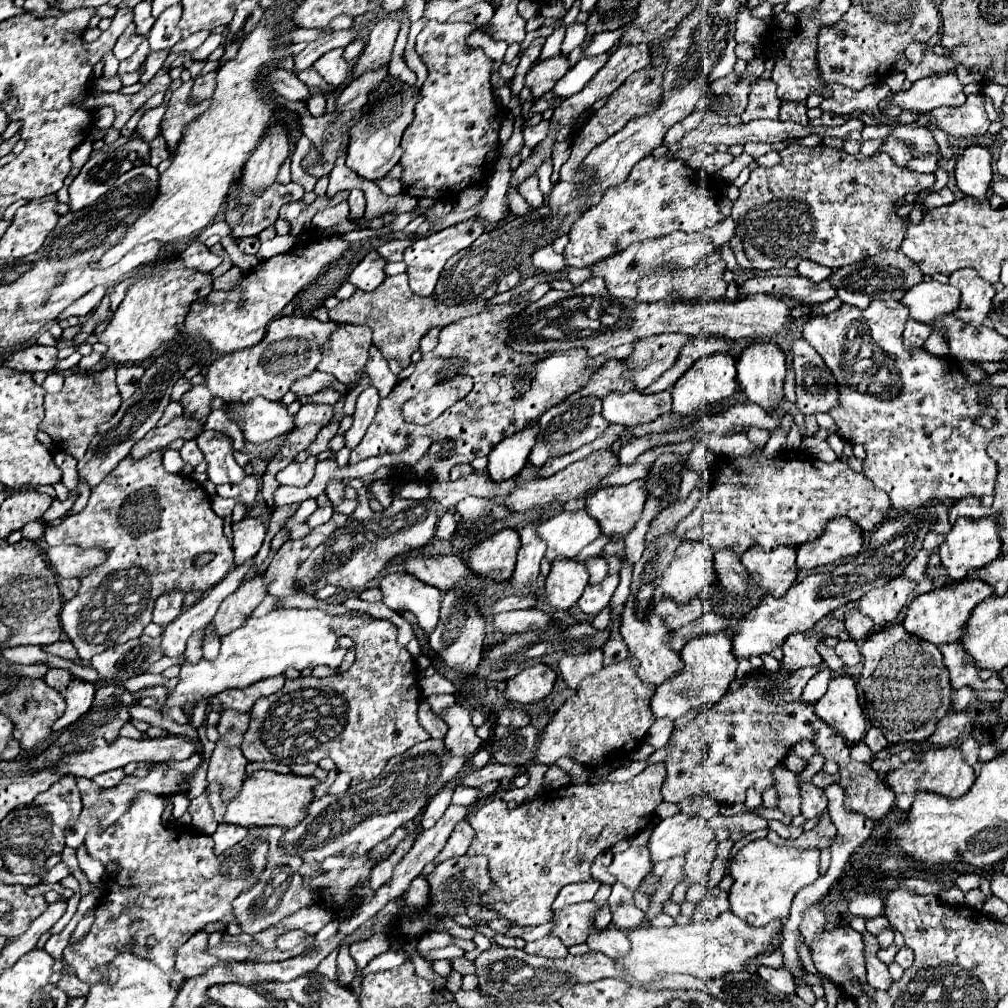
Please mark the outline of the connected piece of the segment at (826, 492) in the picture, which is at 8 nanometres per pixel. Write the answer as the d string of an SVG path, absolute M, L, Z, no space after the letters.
M747 428L749 440L756 446L755 454L747 458L729 458L717 456L713 467L708 467L703 474L703 481L698 488L706 488L706 479L711 479L707 500L707 510L703 514L703 536L701 542L709 544L711 548L731 546L735 554L743 554L751 546L761 546L763 550L771 550L779 544L803 544L809 540L815 540L819 534L823 534L825 524L835 516L847 516L853 520L863 532L871 532L877 526L881 526L885 520L891 518L891 502L887 492L875 490L873 484L869 484L869 478L863 476L863 472L851 470L843 460L835 460L831 464L825 464L821 460L799 460L799 458L772 458L763 456L763 450L769 432L759 428Z

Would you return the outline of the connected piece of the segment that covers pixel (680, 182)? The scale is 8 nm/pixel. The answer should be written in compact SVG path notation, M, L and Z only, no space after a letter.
M647 156L633 168L633 172L629 174L625 184L621 184L617 188L609 188L609 192L605 192L603 200L595 208L591 208L591 212L587 212L585 216L581 216L573 224L573 228L569 232L569 244L567 244L565 252L563 252L563 256L565 256L569 266L583 268L583 266L597 264L597 262L601 262L601 260L605 260L609 256L615 256L617 252L625 250L633 242L659 238L659 236L671 234L675 230L703 232L713 240L713 244L723 246L733 238L735 224L733 224L731 218L723 216L719 212L717 194L719 194L719 190L715 186L715 180L711 180L707 172L693 170L683 160L673 160L673 158L655 160L653 156Z

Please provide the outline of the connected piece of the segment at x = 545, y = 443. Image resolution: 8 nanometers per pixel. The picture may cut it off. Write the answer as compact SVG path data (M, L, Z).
M583 396L575 402L561 402L559 406L547 410L541 418L539 418L539 438L537 444L533 446L531 454L529 454L529 462L535 466L543 466L547 460L569 454L577 448L581 448L583 444L593 442L597 436L601 436L605 432L605 428L609 426L609 422L601 416L601 400L595 396Z

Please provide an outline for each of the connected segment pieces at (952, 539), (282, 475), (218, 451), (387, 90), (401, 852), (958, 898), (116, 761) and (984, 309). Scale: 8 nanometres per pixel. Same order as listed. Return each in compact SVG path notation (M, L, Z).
M999 516L981 518L981 520L965 520L957 518L951 532L945 536L945 540L939 546L939 556L943 556L941 564L947 568L949 576L959 580L965 578L969 570L981 568L989 562L993 562L1001 554L1001 536L999 536Z
M311 456L305 462L291 462L277 474L277 482L283 486L307 486L315 474L317 460Z
M203 430L197 436L197 446L205 454L205 460L209 462L207 474L215 486L241 484L241 480L245 480L247 474L235 462L233 446L227 436L213 432L213 430Z
M385 78L381 86L369 96L367 110L359 124L351 128L349 138L349 152L347 152L347 166L355 170L361 178L379 182L383 180L389 170L399 162L403 150L401 150L401 136L409 122L413 120L413 108L417 104L419 96L413 96L411 88L403 82L397 82L393 78Z
M405 838L405 840L403 840L403 842L393 850L391 856L375 866L369 878L369 886L374 890L383 886L392 876L396 865L405 858L405 852L409 852L411 846L413 846L413 840L411 840L411 838Z
M956 885L947 891L941 891L938 895L940 901L951 906L961 906L964 903L965 893Z
M165 736L165 738L143 738L143 740L129 740L129 738L117 738L113 744L107 744L103 738L97 738L93 742L93 750L87 754L73 754L65 756L59 760L55 766L59 766L59 772L71 772L73 776L85 776L85 778L95 778L103 772L123 768L129 762L169 762L169 760L185 760L191 754L201 752L201 744L197 740L189 740L185 736Z
M963 268L949 276L949 284L961 290L961 308L955 312L967 324L979 326L985 322L991 310L991 300L995 296L995 288L979 278L977 270Z

